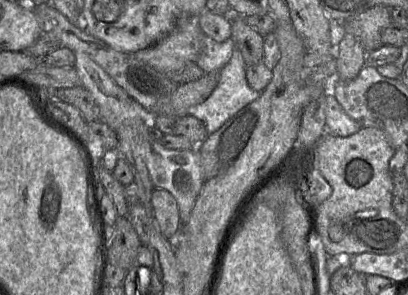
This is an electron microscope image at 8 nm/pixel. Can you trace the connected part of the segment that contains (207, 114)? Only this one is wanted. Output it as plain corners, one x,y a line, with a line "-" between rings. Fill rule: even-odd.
234,48
229,62
219,71
219,82
211,95
201,104
192,106
188,114
203,121
208,134
216,132
231,116
256,100
260,93
252,89
246,79
247,66
239,49

